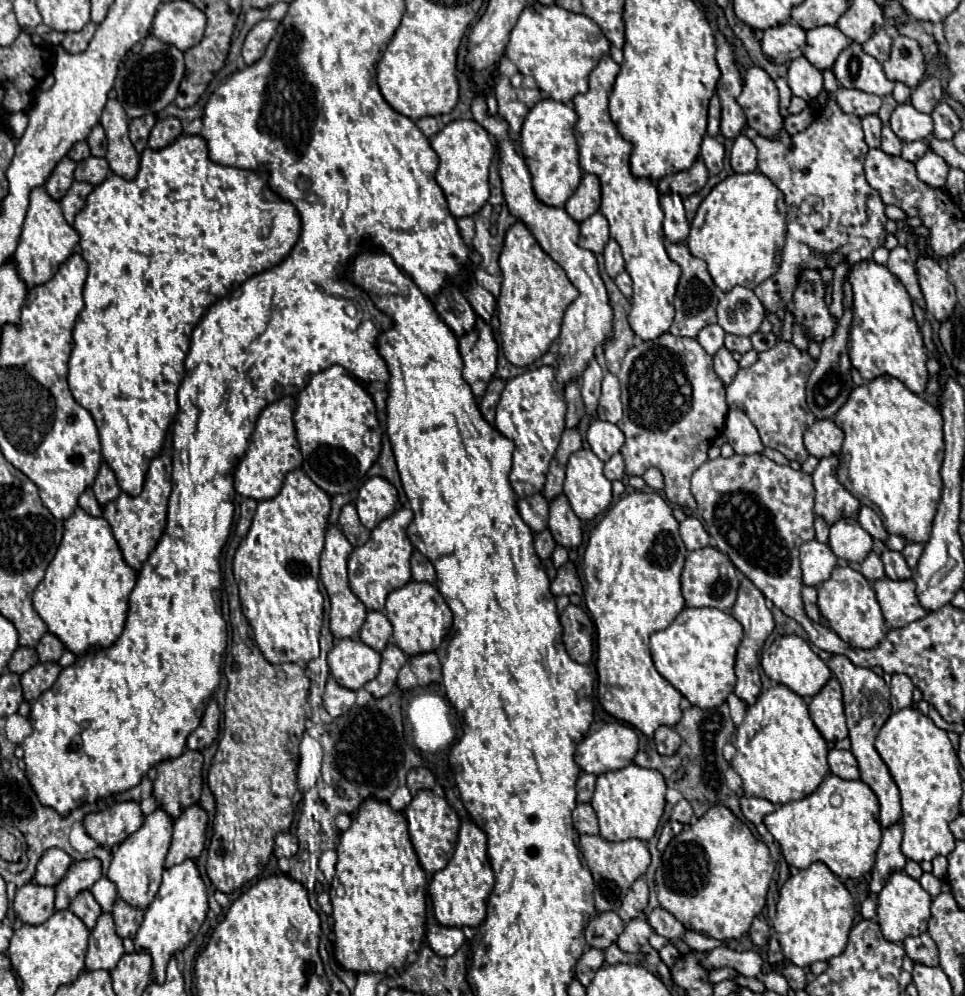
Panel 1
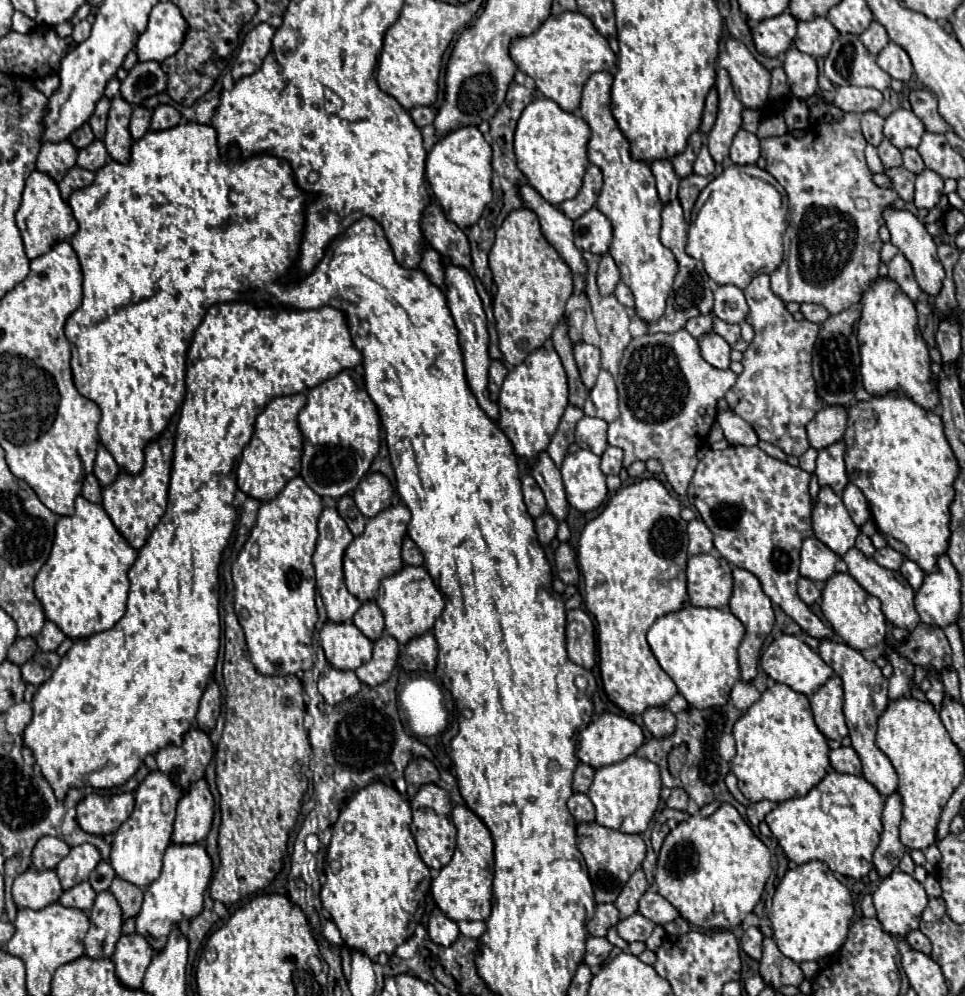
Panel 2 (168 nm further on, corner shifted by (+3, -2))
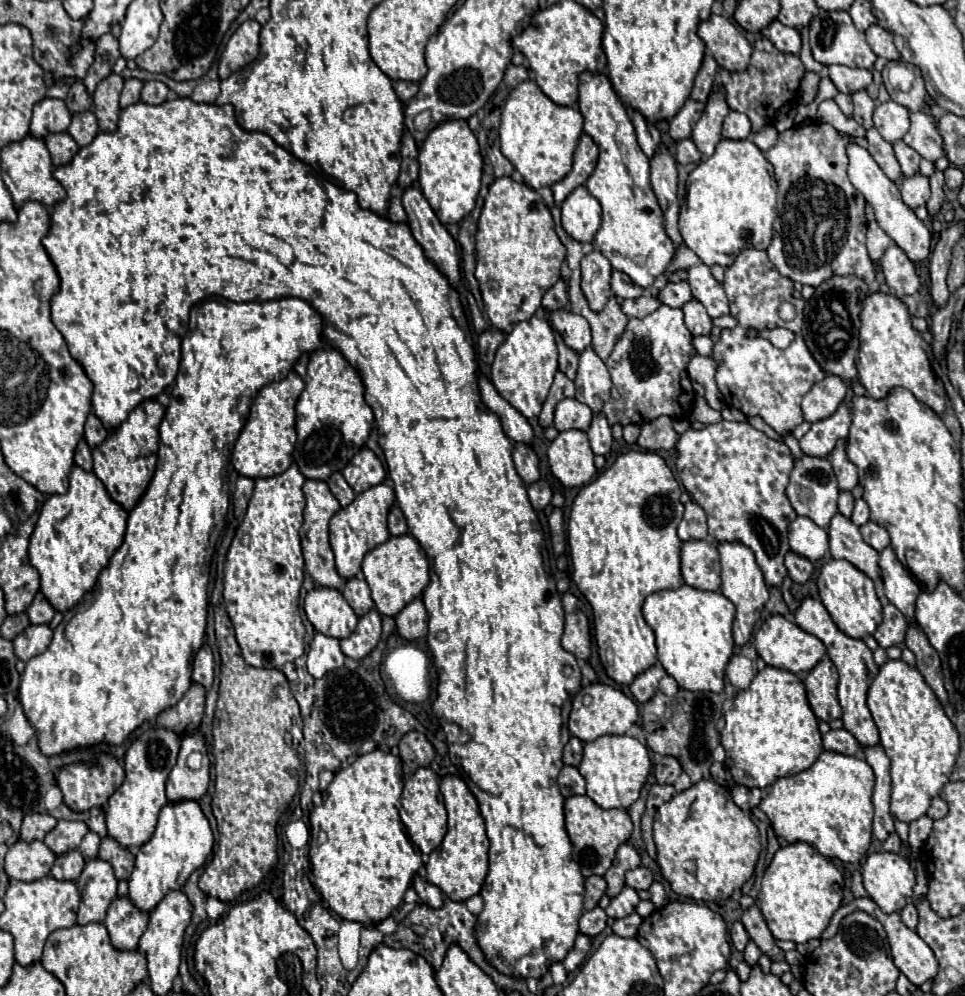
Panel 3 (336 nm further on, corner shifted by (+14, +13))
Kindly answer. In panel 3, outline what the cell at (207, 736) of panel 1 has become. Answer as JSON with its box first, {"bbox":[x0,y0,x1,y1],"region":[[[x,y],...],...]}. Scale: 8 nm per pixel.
{"bbox":[192,644,214,690],"region":[[[204,644],[196,656],[194,656],[194,672],[192,672],[192,680],[200,682],[206,690],[212,686],[212,678],[214,678],[214,660],[212,660],[212,650],[208,644]]]}

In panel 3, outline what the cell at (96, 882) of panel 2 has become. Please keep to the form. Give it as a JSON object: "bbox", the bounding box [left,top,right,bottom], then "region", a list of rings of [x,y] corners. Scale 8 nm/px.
{"bbox":[78,832,100,860],"region":[[[88,832],[84,838],[82,838],[82,844],[78,846],[78,850],[82,852],[82,856],[86,860],[90,858],[96,858],[98,856],[98,848],[100,848],[100,836],[96,832]]]}

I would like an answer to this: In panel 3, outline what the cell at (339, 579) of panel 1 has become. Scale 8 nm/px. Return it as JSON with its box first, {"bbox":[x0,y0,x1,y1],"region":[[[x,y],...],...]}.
{"bbox":[300,480,342,588],"region":[[[306,480],[304,486],[302,486],[302,492],[306,496],[306,508],[304,508],[304,524],[300,528],[300,540],[302,540],[306,570],[318,586],[342,588],[342,578],[336,572],[334,554],[332,554],[332,548],[330,548],[330,542],[328,542],[328,522],[340,510],[340,504],[338,504],[338,500],[334,498],[334,494],[330,492],[330,488],[324,480]]]}

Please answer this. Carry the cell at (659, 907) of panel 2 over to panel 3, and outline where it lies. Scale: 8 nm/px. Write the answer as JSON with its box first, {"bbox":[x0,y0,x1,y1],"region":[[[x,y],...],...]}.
{"bbox":[626,866,654,890],"region":[[[638,866],[630,872],[626,872],[626,884],[636,890],[648,890],[652,882],[654,882],[654,876],[646,866]]]}

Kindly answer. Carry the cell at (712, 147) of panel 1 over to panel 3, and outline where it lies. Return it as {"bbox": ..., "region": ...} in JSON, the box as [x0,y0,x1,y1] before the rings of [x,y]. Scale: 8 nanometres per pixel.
{"bbox":[676,140,702,164],"region":[[[680,140],[676,144],[676,160],[680,164],[698,164],[702,160],[702,154],[698,152],[698,148],[694,146],[692,140]]]}

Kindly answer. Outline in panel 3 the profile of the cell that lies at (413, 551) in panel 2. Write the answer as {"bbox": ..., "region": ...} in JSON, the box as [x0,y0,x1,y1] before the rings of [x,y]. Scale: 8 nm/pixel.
{"bbox":[388,504,408,536],"region":[[[394,504],[388,512],[388,530],[392,536],[400,536],[400,534],[406,534],[408,528],[406,528],[406,520],[404,520],[404,514],[402,510],[398,508],[398,504]]]}

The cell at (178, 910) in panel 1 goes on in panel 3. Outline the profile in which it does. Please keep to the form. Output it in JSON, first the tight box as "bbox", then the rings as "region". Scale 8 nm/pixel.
{"bbox":[130,800,214,912],"region":[[[196,800],[168,802],[160,810],[160,818],[152,838],[140,846],[136,866],[130,874],[130,900],[144,912],[150,912],[170,890],[180,890],[188,876],[200,868],[212,852],[214,836],[210,822]]]}

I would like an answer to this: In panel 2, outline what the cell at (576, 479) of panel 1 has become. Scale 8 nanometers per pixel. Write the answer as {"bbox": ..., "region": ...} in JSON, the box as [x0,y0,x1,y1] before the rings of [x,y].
{"bbox":[561,449,607,513],"region":[[[589,449],[569,453],[561,467],[567,501],[581,513],[597,509],[607,497],[605,475],[599,469],[599,457]]]}

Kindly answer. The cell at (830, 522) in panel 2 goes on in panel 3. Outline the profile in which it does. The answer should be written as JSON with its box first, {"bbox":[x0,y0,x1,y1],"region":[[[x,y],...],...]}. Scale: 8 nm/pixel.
{"bbox":[786,456,838,528],"region":[[[802,456],[794,458],[794,468],[790,472],[790,482],[786,486],[786,496],[800,516],[812,518],[818,526],[826,528],[830,524],[830,518],[838,512],[838,482],[832,470],[832,464],[828,458],[816,458],[816,456]]]}

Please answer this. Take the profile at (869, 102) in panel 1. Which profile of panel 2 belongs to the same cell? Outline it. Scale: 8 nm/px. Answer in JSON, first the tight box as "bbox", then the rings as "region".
{"bbox":[833,87,883,113],"region":[[[837,87],[833,105],[845,113],[875,111],[883,103],[883,95],[871,87]]]}

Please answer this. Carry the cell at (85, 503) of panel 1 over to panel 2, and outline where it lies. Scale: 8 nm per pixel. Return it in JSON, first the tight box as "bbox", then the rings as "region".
{"bbox":[81,475,101,503],"region":[[[87,475],[87,477],[85,477],[81,497],[85,497],[85,499],[91,501],[91,503],[101,503],[101,485],[97,483],[95,475]]]}

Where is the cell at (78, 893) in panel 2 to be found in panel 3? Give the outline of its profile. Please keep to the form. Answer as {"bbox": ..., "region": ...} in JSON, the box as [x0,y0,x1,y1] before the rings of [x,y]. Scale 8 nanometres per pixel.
{"bbox":[50,850,84,880],"region":[[[74,850],[58,856],[50,874],[58,880],[76,880],[82,868],[84,868],[84,856],[78,850]]]}

